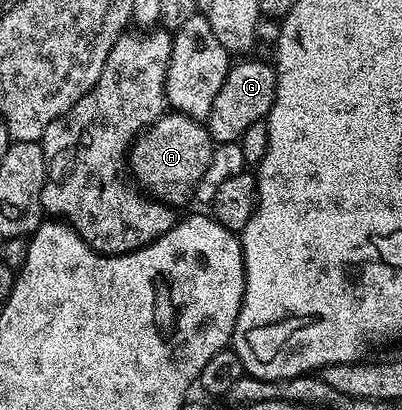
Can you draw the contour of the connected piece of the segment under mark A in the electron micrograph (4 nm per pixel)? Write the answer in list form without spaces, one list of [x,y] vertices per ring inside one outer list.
[[[168,111],[132,142],[126,165],[139,188],[165,205],[181,207],[195,198],[198,183],[202,183],[206,167],[210,167],[213,148],[214,142],[205,122]]]

